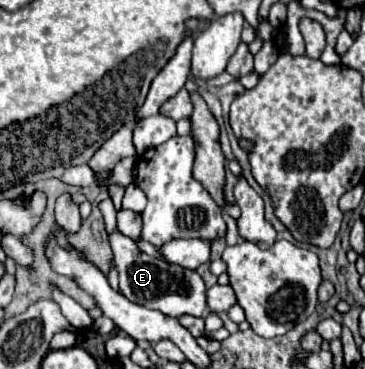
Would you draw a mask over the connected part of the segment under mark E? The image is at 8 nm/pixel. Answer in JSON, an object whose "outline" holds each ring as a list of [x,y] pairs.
{"outline":[[[121,232],[111,234],[111,248],[115,256],[115,268],[119,272],[119,288],[125,298],[145,308],[159,310],[161,314],[171,318],[179,318],[181,314],[205,318],[205,314],[209,312],[205,302],[205,282],[197,274],[197,270],[187,270],[155,256],[147,256],[131,238],[123,236]]]}

